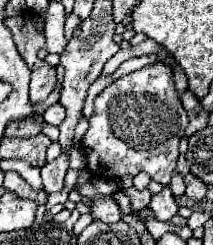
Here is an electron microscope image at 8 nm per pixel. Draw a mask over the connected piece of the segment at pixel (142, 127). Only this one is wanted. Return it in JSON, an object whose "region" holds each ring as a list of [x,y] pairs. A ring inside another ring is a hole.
{"region":[[[157,63],[143,67],[139,71],[133,71],[131,75],[125,75],[117,79],[113,85],[109,85],[103,93],[95,97],[95,113],[89,119],[89,129],[83,139],[83,151],[87,157],[87,169],[93,177],[123,177],[123,175],[137,175],[141,171],[149,173],[153,181],[161,185],[169,185],[171,173],[175,171],[175,163],[179,157],[179,141],[185,135],[187,127],[187,113],[181,105],[179,93],[175,91],[173,73],[171,67]]]}

